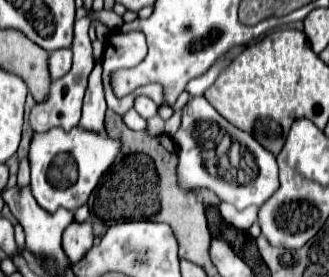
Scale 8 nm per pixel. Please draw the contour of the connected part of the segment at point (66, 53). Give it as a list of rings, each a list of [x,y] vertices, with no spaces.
[[[62,48],[62,50],[50,52],[48,72],[50,72],[52,80],[62,78],[70,70],[70,66],[72,66],[72,50],[70,48]]]

